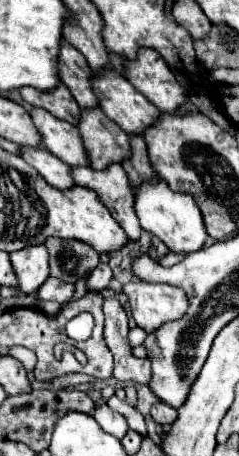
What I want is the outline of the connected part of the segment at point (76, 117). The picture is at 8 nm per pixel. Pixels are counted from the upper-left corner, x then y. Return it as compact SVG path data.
M58 84L58 88L54 88L54 92L34 92L34 88L20 88L22 98L30 104L30 106L38 106L48 110L50 114L54 114L60 120L66 120L70 124L78 124L80 122L80 106L76 104L74 96L70 94L70 90L64 84Z

